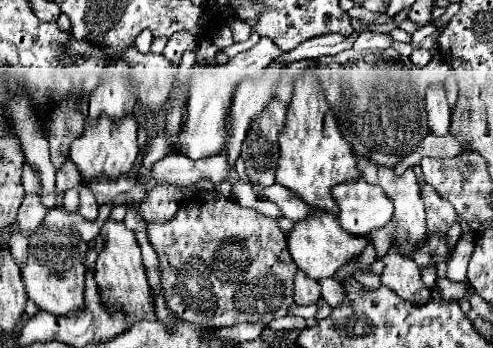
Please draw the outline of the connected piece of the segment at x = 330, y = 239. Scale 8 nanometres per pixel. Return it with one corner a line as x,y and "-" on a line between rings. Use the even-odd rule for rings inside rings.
310,211
304,223
294,223
294,227
286,233
286,239
294,263
312,279
332,277
346,261
360,255
368,243
366,237
348,235
348,231
340,227
336,215
328,215
328,211

